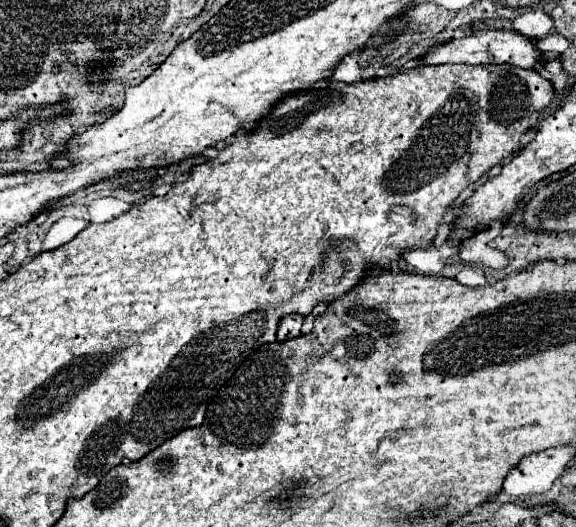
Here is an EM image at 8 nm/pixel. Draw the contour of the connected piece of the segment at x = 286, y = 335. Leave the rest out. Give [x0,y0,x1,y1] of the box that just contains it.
[278,315,314,341]

